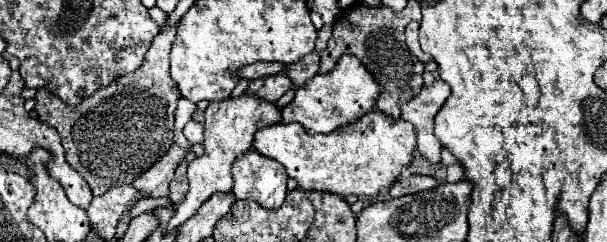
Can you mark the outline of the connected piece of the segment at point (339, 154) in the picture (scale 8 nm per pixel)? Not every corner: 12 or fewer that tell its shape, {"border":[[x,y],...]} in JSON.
{"border":[[375,110],[331,134],[259,130],[253,148],[303,190],[377,196],[415,128]]}

